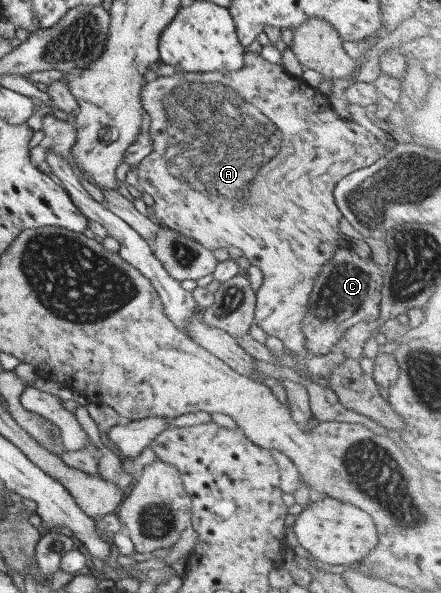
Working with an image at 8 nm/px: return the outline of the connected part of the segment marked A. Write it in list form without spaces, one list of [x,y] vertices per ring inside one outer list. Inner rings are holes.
[[[248,48],[244,51],[243,67],[239,70],[204,73],[175,72],[172,75],[151,78],[141,89],[140,101],[150,118],[148,132],[152,147],[151,152],[146,154],[138,164],[136,185],[139,185],[143,192],[153,199],[153,218],[158,224],[192,238],[211,252],[215,251],[215,248],[226,249],[228,246],[235,246],[241,250],[242,256],[249,262],[249,265],[257,267],[263,274],[261,286],[255,294],[253,324],[260,327],[266,336],[279,339],[283,343],[282,346],[289,349],[301,361],[309,358],[310,352],[304,347],[305,336],[301,335],[301,324],[307,314],[307,306],[309,306],[309,294],[321,267],[333,257],[337,248],[340,248],[339,238],[346,238],[339,231],[339,219],[342,216],[332,197],[333,187],[340,178],[347,176],[350,172],[371,166],[388,151],[389,145],[379,143],[367,129],[347,120],[346,117],[340,117],[339,113],[332,110],[329,100],[319,90],[307,85],[301,77],[294,77],[285,72],[280,65],[270,64],[267,60],[263,60],[256,48]],[[217,96],[221,96],[221,106],[219,104],[215,106]]]

